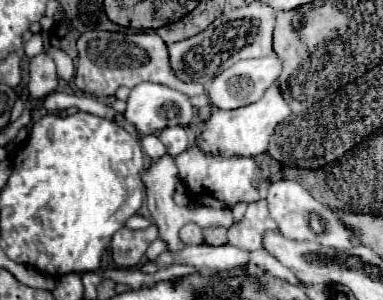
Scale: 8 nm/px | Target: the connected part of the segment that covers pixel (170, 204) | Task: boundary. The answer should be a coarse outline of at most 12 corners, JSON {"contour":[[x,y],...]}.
{"contour":[[170,155],[142,171],[146,205],[170,251],[186,223],[206,225],[202,209],[172,199],[178,169]]}

